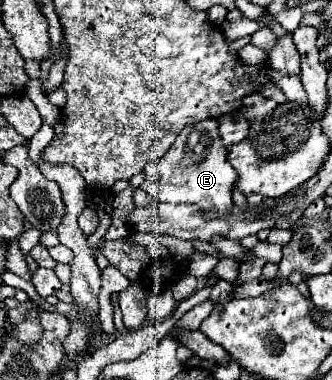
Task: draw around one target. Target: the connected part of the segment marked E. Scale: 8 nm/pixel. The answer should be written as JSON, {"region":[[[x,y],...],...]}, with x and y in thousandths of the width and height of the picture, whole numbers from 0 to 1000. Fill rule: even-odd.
{"region":[[[617,313],[605,324],[587,324],[581,334],[557,334],[533,355],[503,408],[473,424],[455,424],[431,455],[443,466],[431,497],[467,529],[587,534],[617,550],[617,576],[672,576],[702,545],[696,497],[714,476],[714,455],[684,424],[684,392],[666,371],[648,313]]]}

